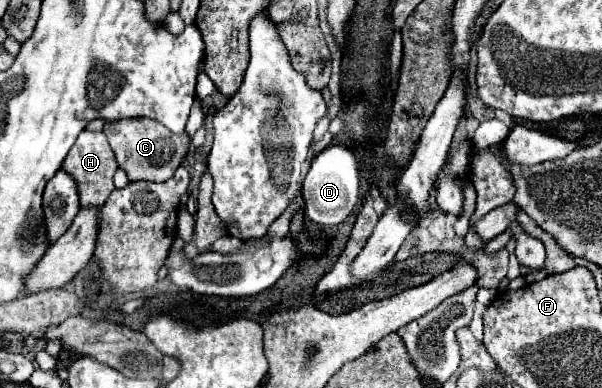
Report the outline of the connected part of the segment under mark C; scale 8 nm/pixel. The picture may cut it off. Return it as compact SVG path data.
M130 118L130 120L106 122L104 134L116 154L118 168L122 168L128 174L130 182L168 180L174 174L174 170L182 164L190 146L188 134L184 136L170 134L170 130L166 130L160 122L154 122L152 118Z

